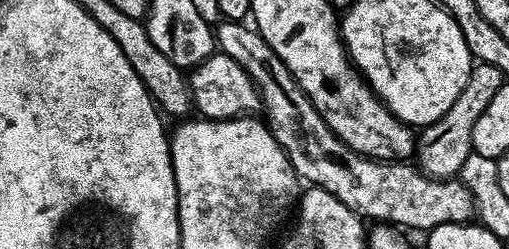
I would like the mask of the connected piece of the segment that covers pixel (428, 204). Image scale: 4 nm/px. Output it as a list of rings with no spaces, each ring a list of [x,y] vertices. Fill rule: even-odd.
[[[226,20],[218,24],[220,26],[216,25],[213,30],[218,53],[237,60],[237,64],[241,64],[241,68],[245,68],[247,75],[255,82],[255,87],[259,89],[261,110],[262,113],[267,113],[265,121],[271,127],[271,134],[277,140],[279,147],[287,154],[291,167],[304,183],[320,186],[325,192],[337,196],[341,204],[348,206],[353,213],[364,220],[375,218],[371,220],[379,224],[394,224],[399,228],[408,226],[411,230],[426,232],[441,224],[470,223],[476,217],[475,197],[471,195],[469,188],[465,188],[463,182],[455,178],[428,178],[422,170],[403,160],[381,162],[373,158],[365,158],[361,154],[354,154],[325,124],[325,120],[319,115],[317,108],[313,108],[313,104],[289,72],[289,68],[285,68],[281,56],[277,56],[277,52],[273,52],[269,44],[265,44],[265,40],[254,25],[246,21]]]

